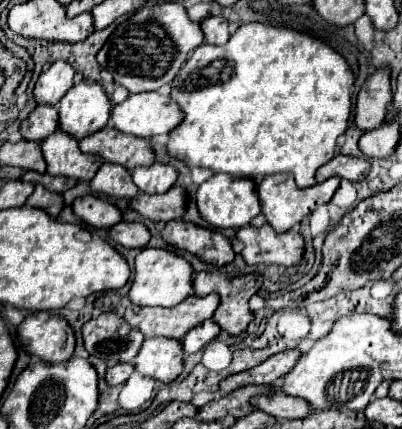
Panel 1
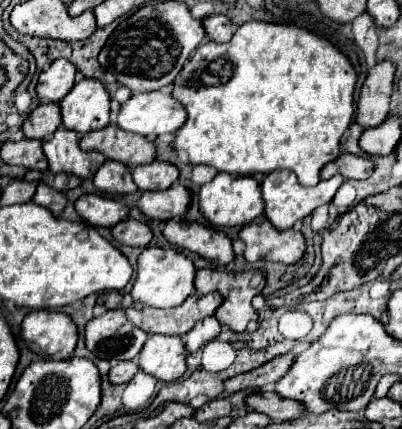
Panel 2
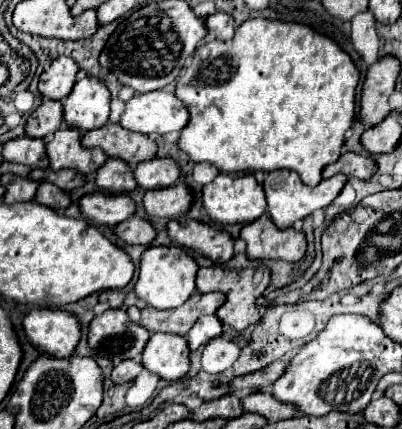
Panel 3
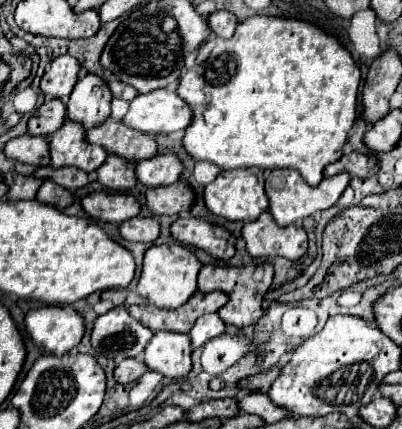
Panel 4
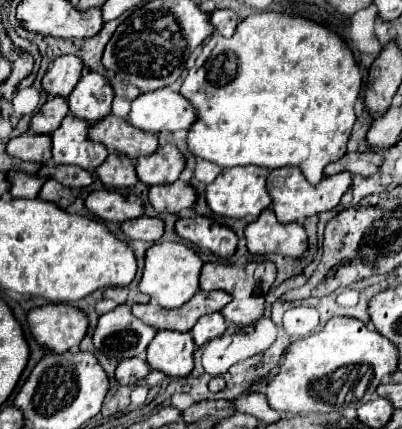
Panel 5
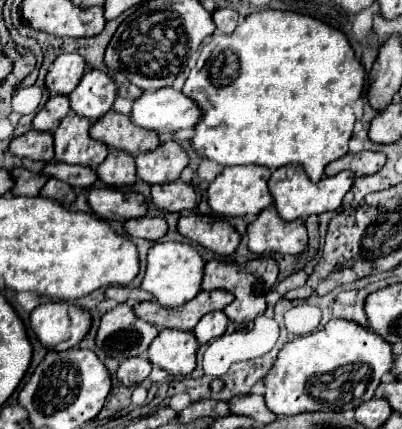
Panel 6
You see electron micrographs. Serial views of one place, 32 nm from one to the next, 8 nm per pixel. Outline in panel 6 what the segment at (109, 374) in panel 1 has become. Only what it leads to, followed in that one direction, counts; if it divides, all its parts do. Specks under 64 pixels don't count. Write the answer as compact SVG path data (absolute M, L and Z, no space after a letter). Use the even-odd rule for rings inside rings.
M128 358L120 364L116 376L124 386L136 386L148 378L152 364L146 358Z

